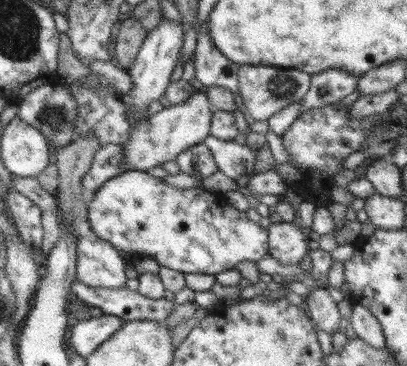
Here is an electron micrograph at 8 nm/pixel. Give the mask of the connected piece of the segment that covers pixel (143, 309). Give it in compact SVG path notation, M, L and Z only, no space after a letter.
M77 278L71 282L70 293L91 307L99 307L103 314L115 315L124 321L151 320L165 323L175 305L173 300L151 299L141 295L138 290L132 291L127 287L89 287Z

